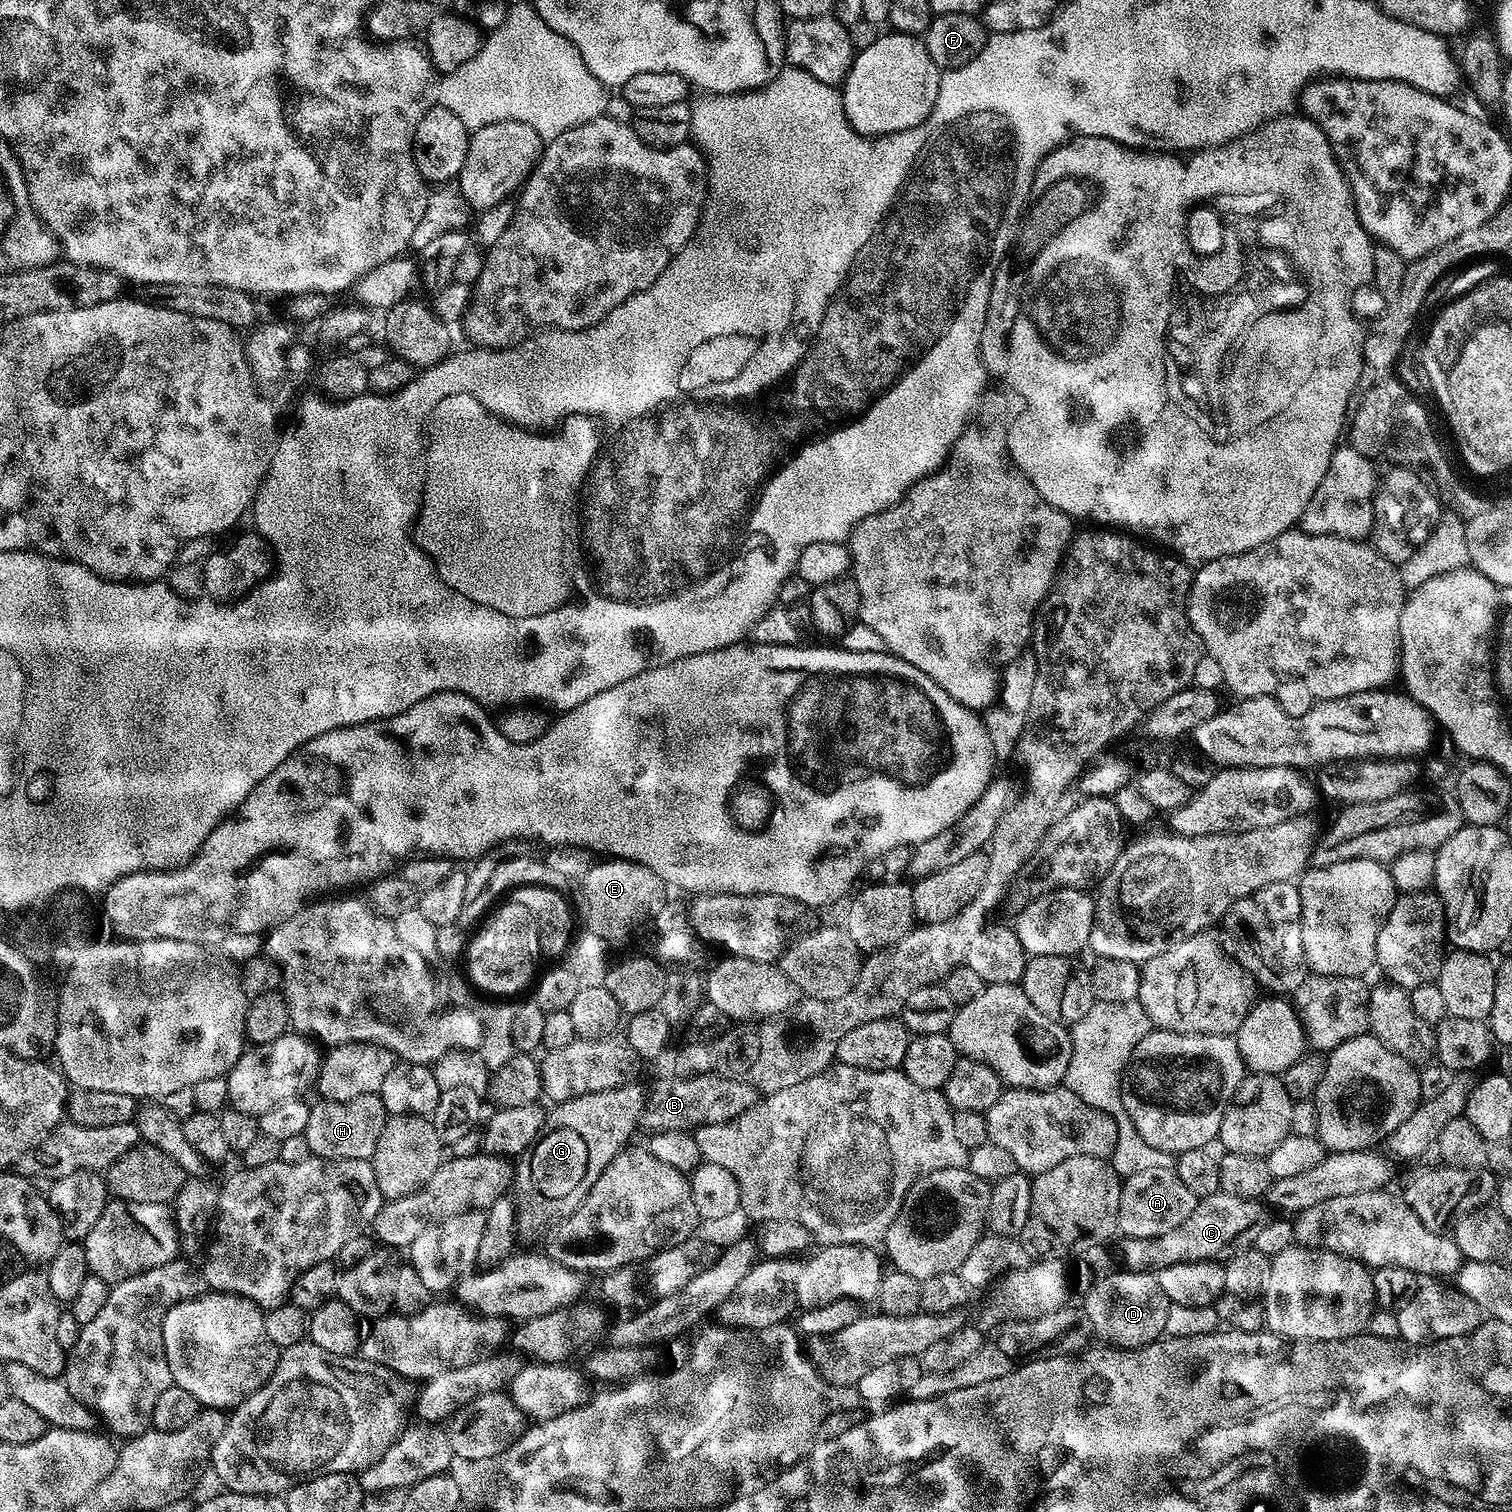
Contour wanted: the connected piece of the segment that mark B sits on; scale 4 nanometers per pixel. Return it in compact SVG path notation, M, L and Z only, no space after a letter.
M668 1074L665 1080L656 1080L652 1084L652 1089L647 1090L643 1097L643 1104L640 1110L638 1124L641 1129L645 1128L645 1133L665 1132L666 1130L682 1130L692 1132L702 1126L718 1126L718 1122L730 1122L738 1118L746 1110L755 1106L758 1099L756 1088L729 1076L678 1076Z

